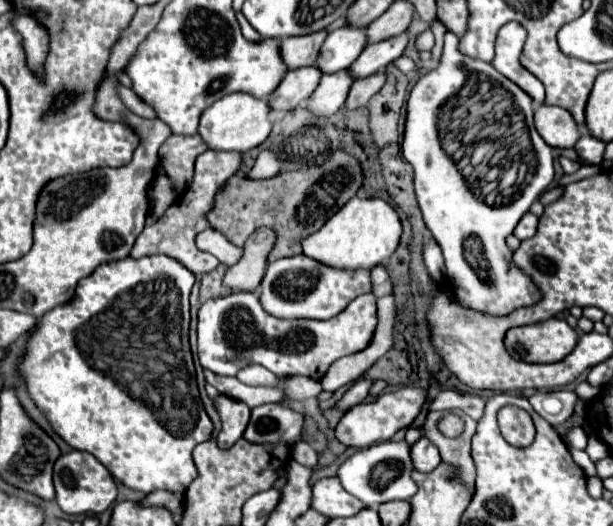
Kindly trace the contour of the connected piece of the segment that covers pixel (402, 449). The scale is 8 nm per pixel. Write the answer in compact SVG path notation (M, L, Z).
M402 439L402 441L382 441L372 447L356 451L350 459L346 459L340 465L338 477L346 491L364 501L368 507L378 507L394 499L410 499L418 491L414 479L410 477L412 471L414 465L410 459L410 445L406 443L406 439Z

